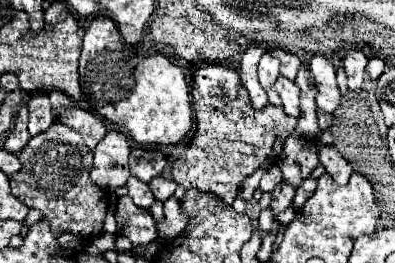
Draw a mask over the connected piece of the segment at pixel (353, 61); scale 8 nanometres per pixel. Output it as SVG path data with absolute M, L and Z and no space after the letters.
M349 49L345 53L343 59L343 67L347 71L349 77L349 89L351 91L359 91L363 85L363 75L365 75L365 65L367 65L367 57L363 55L363 51L359 49Z

